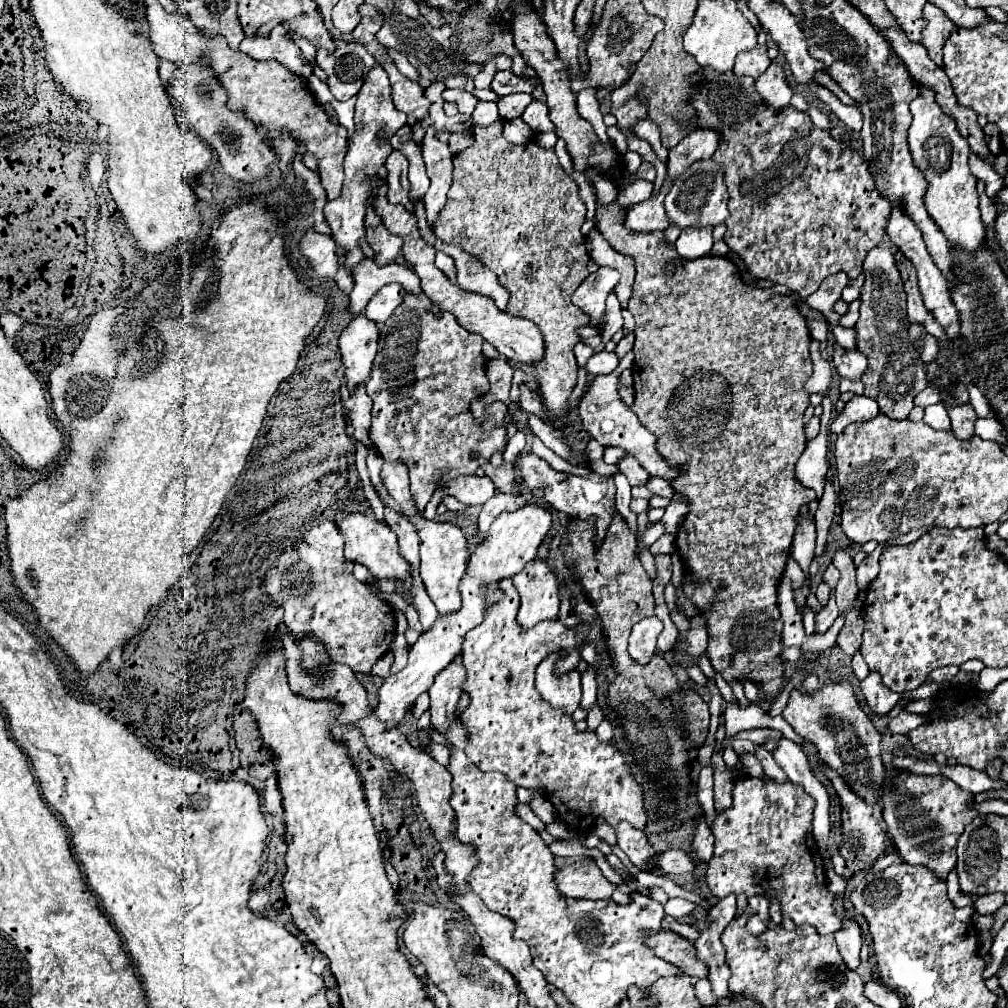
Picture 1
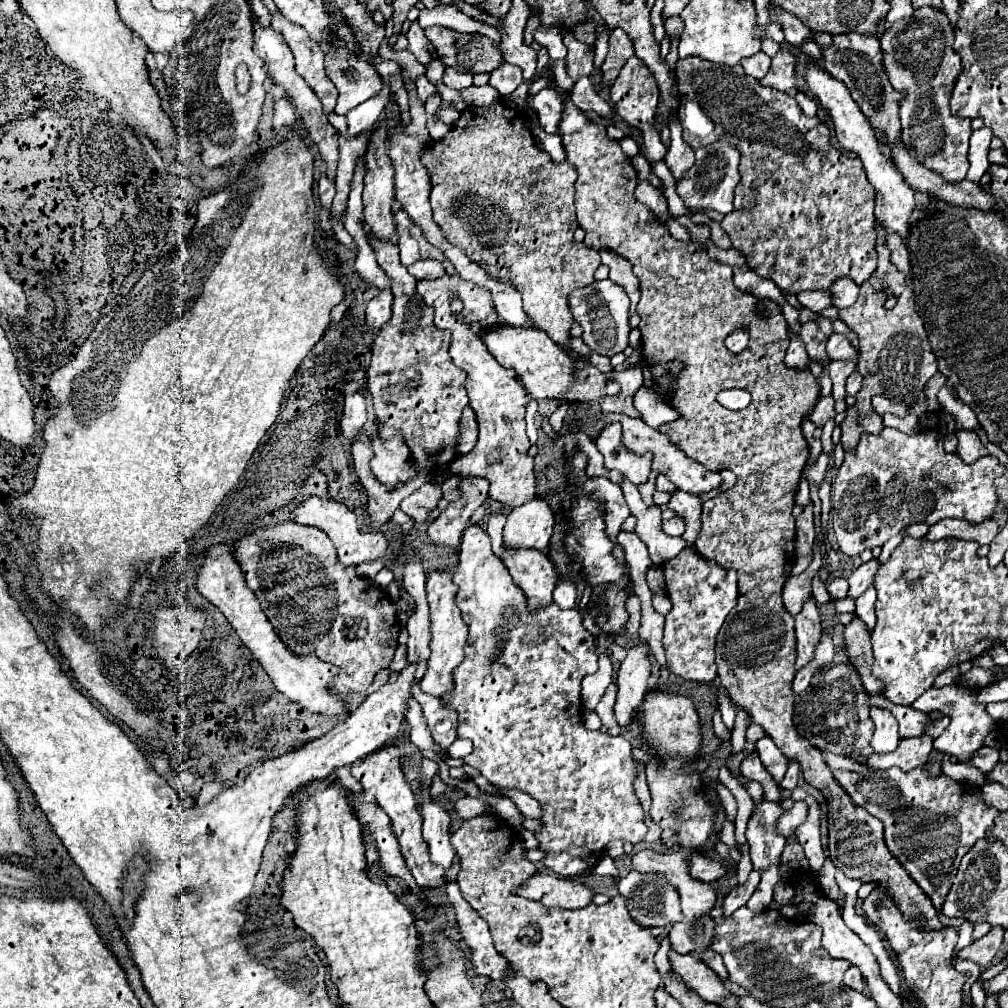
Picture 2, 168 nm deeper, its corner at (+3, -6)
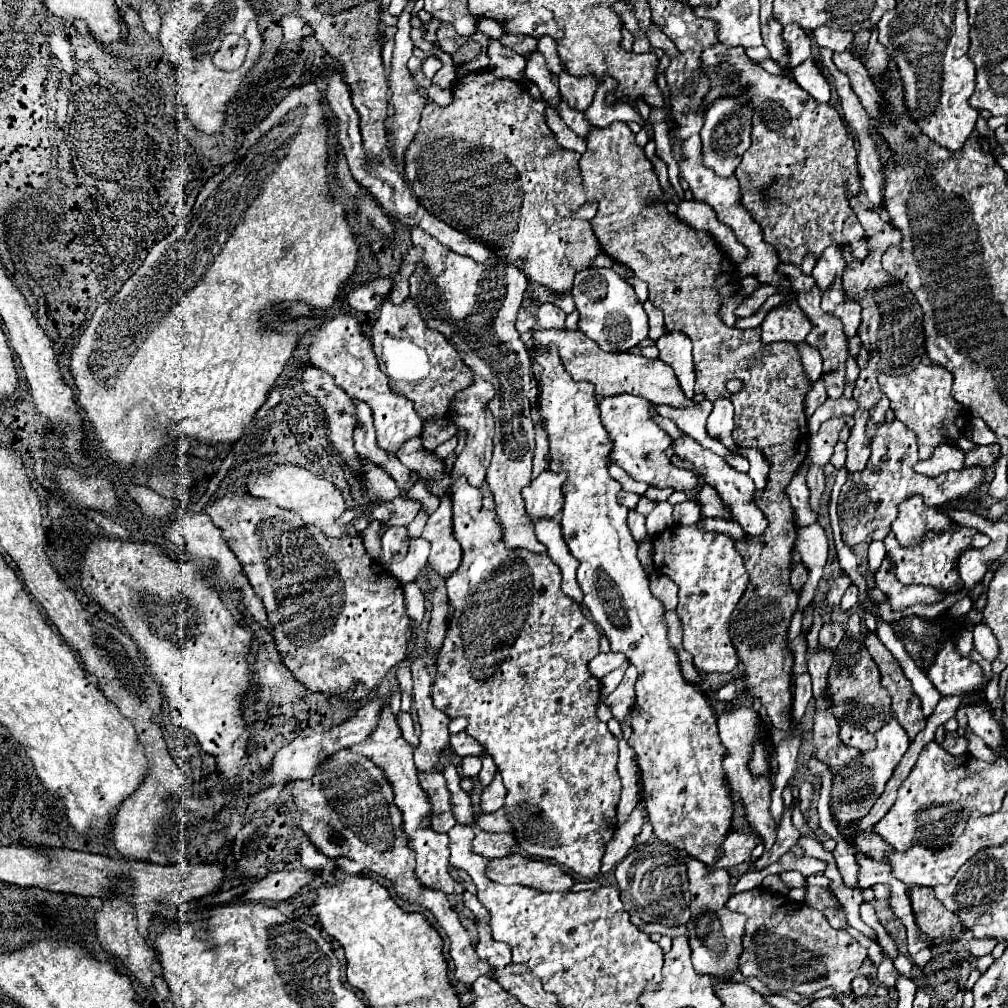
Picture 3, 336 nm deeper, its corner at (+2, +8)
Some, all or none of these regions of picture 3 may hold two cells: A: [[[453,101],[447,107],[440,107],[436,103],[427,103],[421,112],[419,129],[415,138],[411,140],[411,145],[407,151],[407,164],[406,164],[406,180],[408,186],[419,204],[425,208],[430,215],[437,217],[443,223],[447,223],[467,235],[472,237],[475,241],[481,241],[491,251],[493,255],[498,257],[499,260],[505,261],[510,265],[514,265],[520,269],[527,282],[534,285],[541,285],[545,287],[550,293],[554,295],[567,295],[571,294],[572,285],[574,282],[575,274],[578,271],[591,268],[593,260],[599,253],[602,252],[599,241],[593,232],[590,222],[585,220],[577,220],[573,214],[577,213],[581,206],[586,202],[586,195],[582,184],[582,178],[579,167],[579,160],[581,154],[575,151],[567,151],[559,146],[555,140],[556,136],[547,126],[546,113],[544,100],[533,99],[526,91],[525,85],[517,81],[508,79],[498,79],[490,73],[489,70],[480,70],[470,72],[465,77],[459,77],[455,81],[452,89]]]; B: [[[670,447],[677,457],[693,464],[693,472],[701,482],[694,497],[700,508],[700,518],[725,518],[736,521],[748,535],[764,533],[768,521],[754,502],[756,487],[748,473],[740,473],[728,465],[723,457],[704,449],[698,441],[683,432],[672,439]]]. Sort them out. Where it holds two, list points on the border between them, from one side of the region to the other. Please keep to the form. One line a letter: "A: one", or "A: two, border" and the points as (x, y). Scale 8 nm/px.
A: one
B: two, border (701, 483), (710, 484), (716, 490), (733, 519)

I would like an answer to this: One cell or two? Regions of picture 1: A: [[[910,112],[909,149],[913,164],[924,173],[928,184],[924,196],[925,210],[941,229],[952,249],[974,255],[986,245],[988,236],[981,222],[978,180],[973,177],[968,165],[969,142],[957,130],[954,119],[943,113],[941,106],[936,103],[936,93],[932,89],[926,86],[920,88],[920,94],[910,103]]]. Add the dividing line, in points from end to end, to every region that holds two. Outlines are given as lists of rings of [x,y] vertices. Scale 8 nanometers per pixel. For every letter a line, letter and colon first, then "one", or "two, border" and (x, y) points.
A: one

